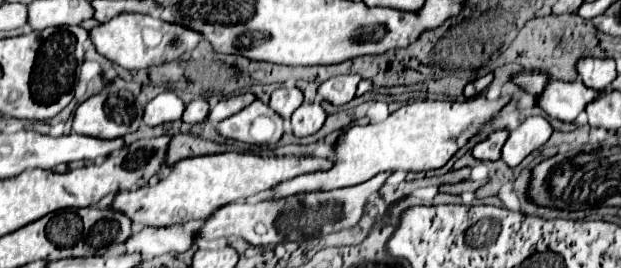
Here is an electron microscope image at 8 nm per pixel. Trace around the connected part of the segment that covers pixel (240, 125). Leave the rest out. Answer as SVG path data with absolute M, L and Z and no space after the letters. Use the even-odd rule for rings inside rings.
M255 99L243 111L221 121L217 133L249 145L273 145L283 135L283 119L269 105Z

